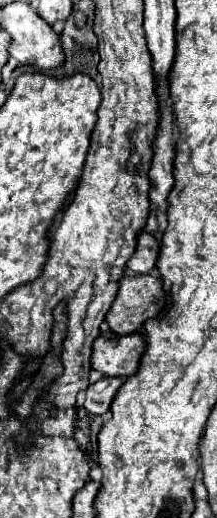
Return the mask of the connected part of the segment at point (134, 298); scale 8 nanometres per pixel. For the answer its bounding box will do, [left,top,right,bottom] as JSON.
[105,275,165,335]

